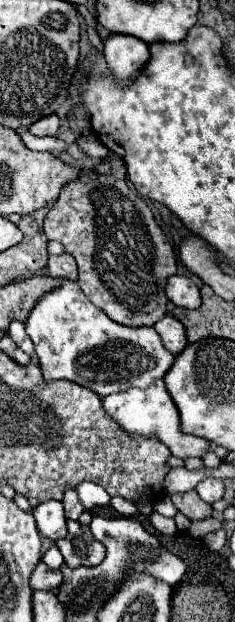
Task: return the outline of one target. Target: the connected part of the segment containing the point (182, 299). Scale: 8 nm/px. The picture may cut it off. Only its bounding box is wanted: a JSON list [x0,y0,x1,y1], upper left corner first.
[165,276,201,310]

